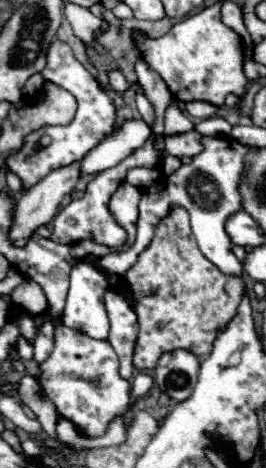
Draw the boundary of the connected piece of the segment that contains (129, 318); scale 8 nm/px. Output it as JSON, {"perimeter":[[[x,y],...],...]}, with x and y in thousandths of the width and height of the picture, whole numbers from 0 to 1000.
{"perimeter":[[[406,618],[391,630],[391,652],[406,673],[414,707],[406,733],[451,763],[451,801],[466,810],[496,806],[496,754],[519,716],[519,682],[496,660],[489,618],[459,618],[459,630]]]}

